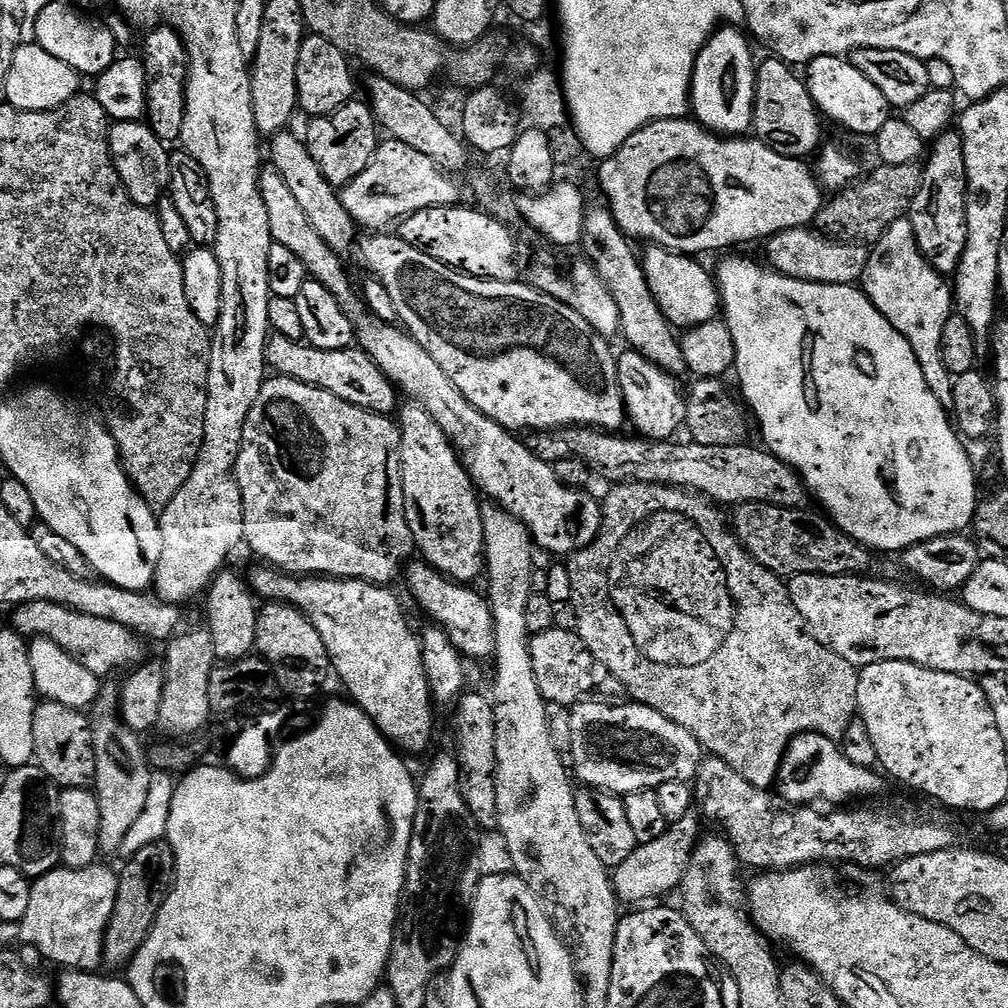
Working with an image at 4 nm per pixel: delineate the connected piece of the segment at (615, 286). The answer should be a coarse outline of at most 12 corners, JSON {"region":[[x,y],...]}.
{"region":[[607,203],[587,205],[582,249],[618,306],[622,340],[687,373],[681,337]]}

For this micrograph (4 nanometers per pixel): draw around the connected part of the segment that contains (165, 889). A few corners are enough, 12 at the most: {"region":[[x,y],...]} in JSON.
{"region":[[167,839],[127,857],[103,963],[127,969],[176,882]]}

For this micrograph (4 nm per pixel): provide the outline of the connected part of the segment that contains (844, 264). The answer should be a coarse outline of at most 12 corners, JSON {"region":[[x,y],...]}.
{"region":[[782,230],[767,267],[825,288],[859,285],[869,245]]}

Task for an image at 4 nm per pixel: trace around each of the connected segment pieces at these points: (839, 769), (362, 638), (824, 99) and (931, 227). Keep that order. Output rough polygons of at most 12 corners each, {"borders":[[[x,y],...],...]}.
{"borders":[[[821,732],[788,743],[778,792],[789,804],[844,806],[883,790]],[[247,573],[308,616],[331,671],[405,753],[437,709],[421,637],[393,589]],[[842,56],[806,66],[821,117],[875,138],[886,94]],[[959,131],[931,141],[908,219],[934,270],[966,250],[966,154]]]}

